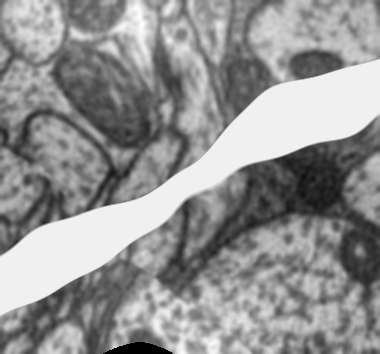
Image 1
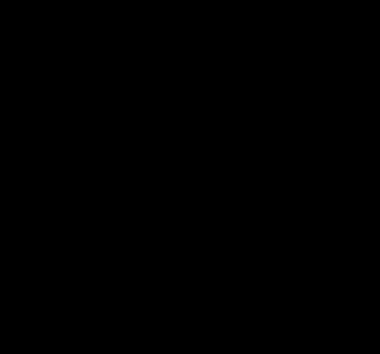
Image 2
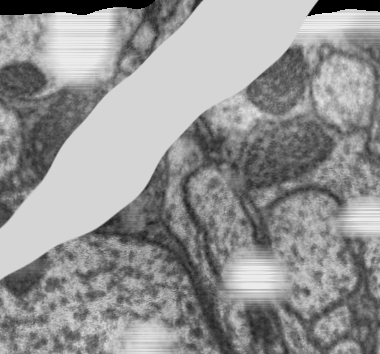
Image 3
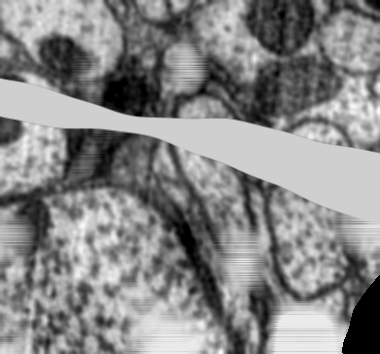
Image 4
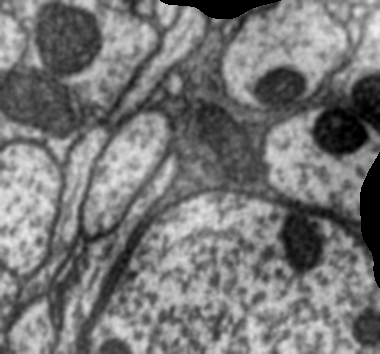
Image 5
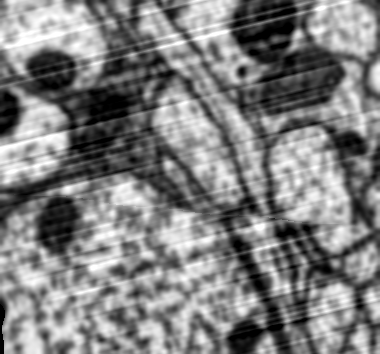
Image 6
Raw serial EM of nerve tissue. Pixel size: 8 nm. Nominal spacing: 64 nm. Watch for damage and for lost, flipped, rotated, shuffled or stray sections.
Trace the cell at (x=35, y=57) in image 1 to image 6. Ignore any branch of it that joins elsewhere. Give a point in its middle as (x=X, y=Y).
(x=342, y=25)

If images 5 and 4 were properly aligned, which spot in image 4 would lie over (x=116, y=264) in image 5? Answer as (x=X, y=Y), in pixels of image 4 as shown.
(x=210, y=274)

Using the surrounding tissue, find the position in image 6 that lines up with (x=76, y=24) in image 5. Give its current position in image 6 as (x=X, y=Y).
(x=253, y=7)

